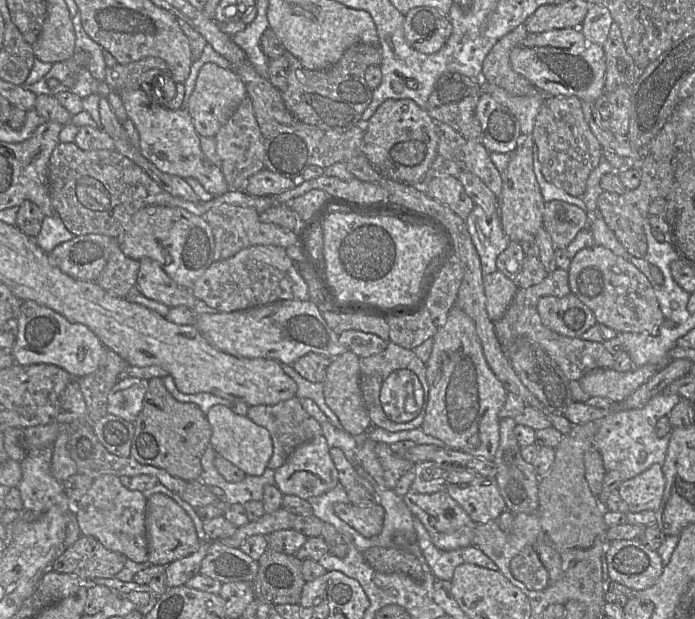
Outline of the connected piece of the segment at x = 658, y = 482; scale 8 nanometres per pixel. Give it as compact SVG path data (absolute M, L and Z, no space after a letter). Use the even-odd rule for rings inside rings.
M653 464L639 475L623 481L617 491L631 513L646 510L656 511L665 490L662 465Z

